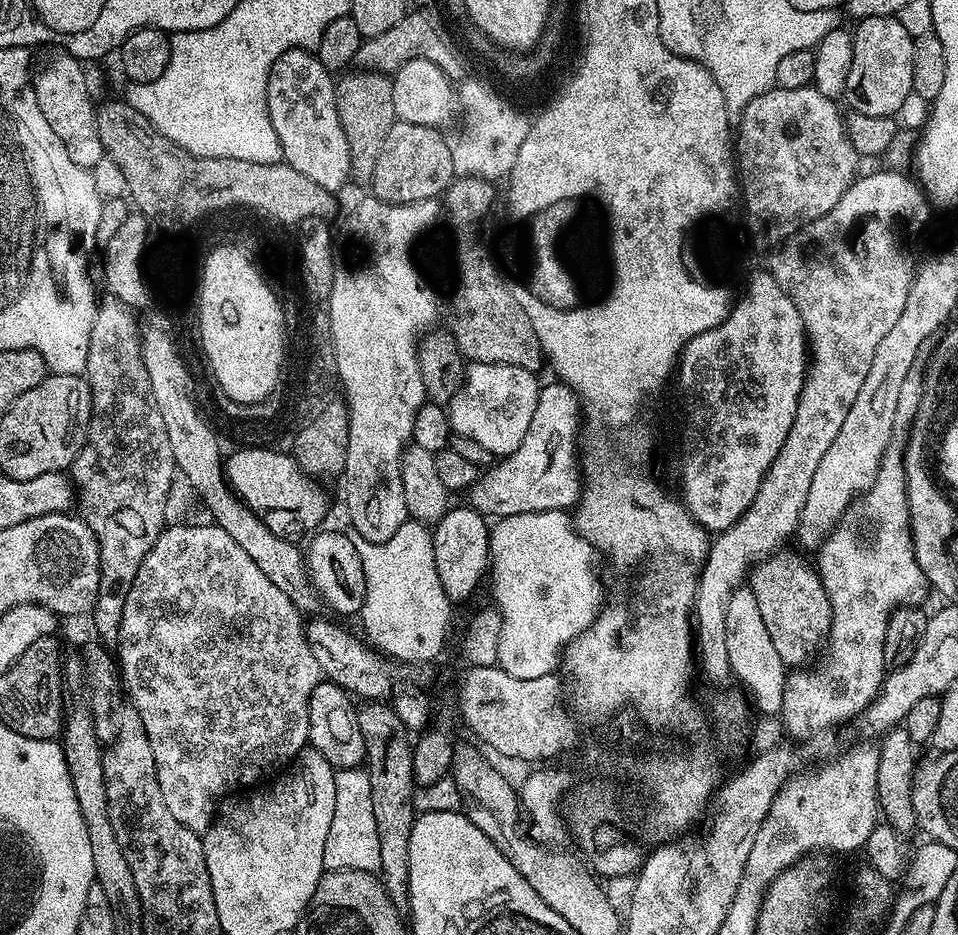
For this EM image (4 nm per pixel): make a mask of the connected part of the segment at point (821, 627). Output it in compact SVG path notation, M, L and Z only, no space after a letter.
M794 551L790 556L776 556L776 560L761 559L750 572L750 587L774 638L774 650L778 650L788 666L807 665L816 647L825 643L832 625L832 607L819 571L813 565L811 568L801 556Z

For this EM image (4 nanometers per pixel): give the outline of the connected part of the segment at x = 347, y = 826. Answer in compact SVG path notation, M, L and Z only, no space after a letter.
M363 767L342 768L336 774L336 802L334 822L330 824L330 834L326 838L325 869L362 870L379 873L382 862L382 846L378 836L376 817L376 795L372 792L372 777Z

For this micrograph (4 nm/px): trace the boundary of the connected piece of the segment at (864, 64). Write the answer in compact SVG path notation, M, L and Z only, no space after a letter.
M875 16L859 21L852 32L854 42L854 62L850 62L850 78L846 78L846 90L843 99L848 100L848 108L854 112L870 114L871 116L897 115L896 111L913 95L914 82L914 46L916 41L902 26L896 16Z

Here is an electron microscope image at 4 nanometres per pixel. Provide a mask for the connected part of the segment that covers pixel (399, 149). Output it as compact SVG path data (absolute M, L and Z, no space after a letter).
M400 120L392 127L370 181L370 187L377 192L373 193L381 201L387 202L387 200L390 200L391 205L413 204L419 200L435 200L441 194L447 193L448 185L452 183L456 176L454 170L455 158L453 156L453 145L448 144L447 138L440 132L443 131L439 127L431 128L425 124L415 124L405 120Z

